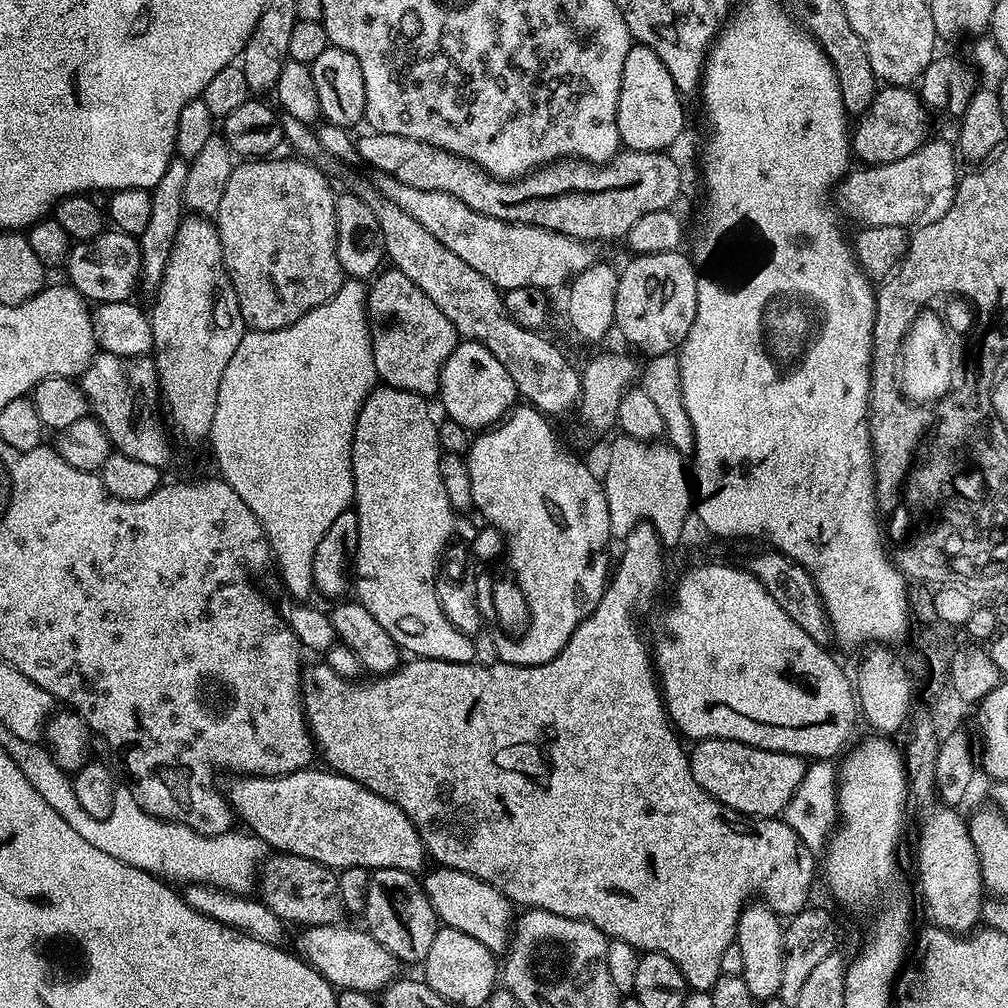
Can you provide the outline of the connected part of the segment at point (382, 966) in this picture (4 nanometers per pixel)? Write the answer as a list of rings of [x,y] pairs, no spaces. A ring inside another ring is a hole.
[[[335,923],[314,924],[303,929],[304,952],[307,963],[323,976],[333,989],[353,988],[363,992],[379,993],[401,975],[401,961],[382,946],[366,930],[355,932],[352,928],[336,928]]]

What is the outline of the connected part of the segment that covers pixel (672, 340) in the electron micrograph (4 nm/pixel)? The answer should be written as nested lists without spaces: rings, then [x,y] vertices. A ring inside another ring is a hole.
[[[683,251],[663,252],[662,254],[633,255],[625,268],[619,269],[617,298],[614,300],[614,328],[624,335],[628,344],[648,352],[649,357],[672,354],[683,344],[696,313],[696,277],[698,269],[683,256]]]

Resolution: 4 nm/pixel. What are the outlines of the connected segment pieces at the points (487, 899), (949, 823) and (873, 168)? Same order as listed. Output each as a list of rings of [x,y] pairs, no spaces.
[[[443,866],[435,869],[428,877],[423,877],[424,893],[430,898],[430,902],[436,911],[437,921],[441,925],[453,928],[454,930],[462,930],[466,934],[470,934],[474,938],[478,938],[478,942],[482,942],[482,946],[486,946],[494,954],[507,953],[510,947],[510,933],[514,928],[514,916],[512,911],[514,905],[508,897],[503,896],[494,886],[490,886],[486,882],[482,882],[478,878],[474,878],[465,872],[459,872],[456,868],[446,868]]]
[[[945,804],[943,808],[936,808],[936,812],[932,812],[932,816],[928,816],[928,824],[924,824],[924,840],[919,837],[915,837],[914,848],[916,849],[916,872],[920,875],[920,896],[924,899],[924,904],[928,907],[928,912],[932,915],[931,923],[938,928],[944,928],[947,932],[953,934],[968,934],[977,927],[976,923],[981,923],[982,913],[986,908],[986,889],[984,886],[984,880],[980,876],[980,859],[978,858],[978,850],[974,846],[974,842],[970,838],[970,830],[968,829],[968,820],[966,816],[960,813],[961,809],[959,807],[953,806],[951,804]]]
[[[929,139],[914,154],[898,158],[898,162],[860,166],[860,169],[849,171],[843,179],[844,204],[857,216],[861,225],[898,226],[915,225],[920,215],[935,200],[947,201],[953,195],[958,183],[956,176],[957,153],[944,140]]]

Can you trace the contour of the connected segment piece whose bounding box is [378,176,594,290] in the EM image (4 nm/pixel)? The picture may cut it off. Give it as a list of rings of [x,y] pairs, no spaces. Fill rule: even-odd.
[[[380,176],[378,187],[383,196],[390,198],[390,202],[402,206],[402,210],[406,210],[406,214],[411,214],[415,220],[422,222],[422,226],[426,226],[426,230],[430,230],[430,234],[434,234],[434,238],[438,238],[438,242],[442,242],[442,246],[446,246],[446,250],[454,250],[454,254],[458,254],[458,258],[462,258],[462,262],[474,266],[474,270],[478,270],[478,274],[490,278],[490,282],[494,282],[501,290],[509,288],[551,290],[551,288],[562,286],[564,288],[573,277],[590,267],[594,261],[594,255],[588,249],[591,247],[583,240],[575,240],[564,234],[550,232],[545,228],[534,228],[529,224],[511,224],[505,220],[490,218],[486,214],[478,214],[478,210],[470,210],[470,206],[466,206],[466,202],[458,202],[458,198],[454,198],[450,194],[442,194],[434,190],[414,190],[414,186],[406,186],[394,179],[393,176]]]

